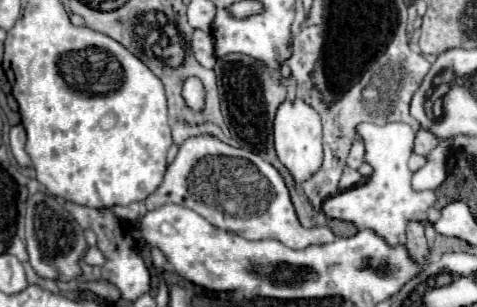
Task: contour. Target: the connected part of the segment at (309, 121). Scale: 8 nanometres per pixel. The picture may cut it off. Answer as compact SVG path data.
M284 100L274 118L274 148L280 162L290 170L294 180L300 184L318 172L322 164L322 120L320 114L304 100Z

